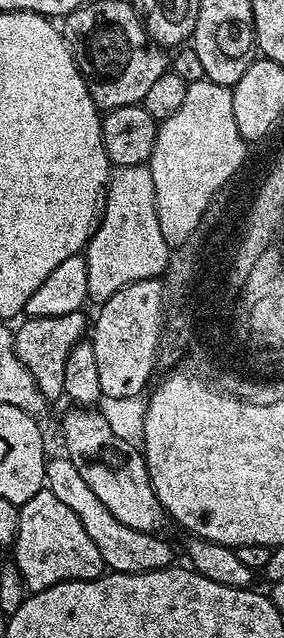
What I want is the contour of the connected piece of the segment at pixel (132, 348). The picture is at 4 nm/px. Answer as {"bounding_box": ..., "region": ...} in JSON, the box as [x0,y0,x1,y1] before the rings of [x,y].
{"bounding_box":[89,278,163,396],"region":[[[158,278],[137,281],[113,293],[113,297],[102,300],[100,307],[103,308],[93,319],[89,341],[97,356],[97,374],[104,396],[142,396],[148,390],[147,382],[151,374],[157,368],[159,344],[163,336],[163,284]]]}

